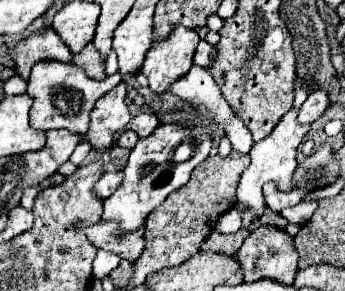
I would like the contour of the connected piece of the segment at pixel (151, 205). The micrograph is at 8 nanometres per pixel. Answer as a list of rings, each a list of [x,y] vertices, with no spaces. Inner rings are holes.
[[[159,125],[149,137],[139,139],[139,143],[135,145],[135,149],[129,155],[129,161],[123,169],[123,181],[119,185],[119,189],[107,197],[103,201],[103,215],[99,219],[99,223],[107,223],[113,221],[117,225],[117,229],[121,233],[133,233],[135,229],[145,225],[147,215],[157,209],[171,191],[183,187],[189,181],[191,171],[207,157],[209,153],[209,139],[211,137],[201,137],[201,133],[195,131],[185,131],[179,125]],[[187,139],[191,139],[193,145],[193,155],[183,161],[183,163],[175,163],[173,155],[175,149],[185,143]]]

